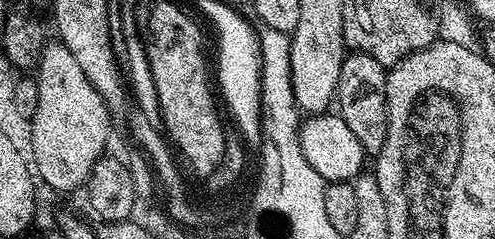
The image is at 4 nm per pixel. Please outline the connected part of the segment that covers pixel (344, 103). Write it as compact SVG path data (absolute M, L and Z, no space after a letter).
M351 51L342 59L342 69L336 93L336 112L344 118L348 130L352 130L363 153L381 152L388 138L388 102L386 101L387 69L376 58L363 52Z

